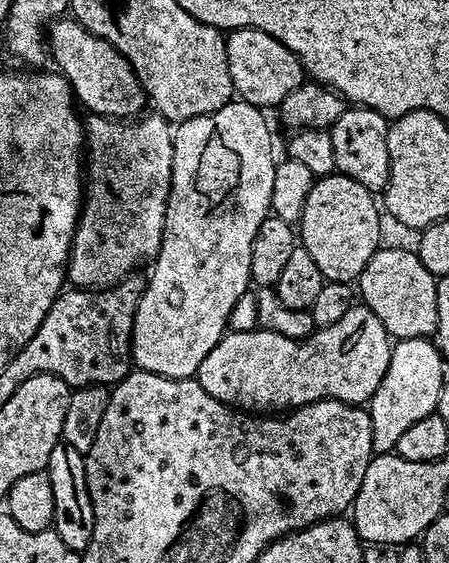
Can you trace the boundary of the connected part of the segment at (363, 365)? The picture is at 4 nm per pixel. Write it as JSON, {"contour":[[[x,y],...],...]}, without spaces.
{"contour":[[[357,304],[346,310],[331,326],[315,329],[305,340],[280,336],[280,332],[268,332],[261,328],[252,331],[234,331],[223,334],[216,348],[200,360],[196,380],[208,396],[220,400],[225,406],[235,407],[243,412],[293,412],[299,406],[320,400],[340,400],[355,404],[369,403],[370,397],[380,388],[384,372],[388,372],[388,360],[392,339],[380,324],[380,316],[365,304]]]}

